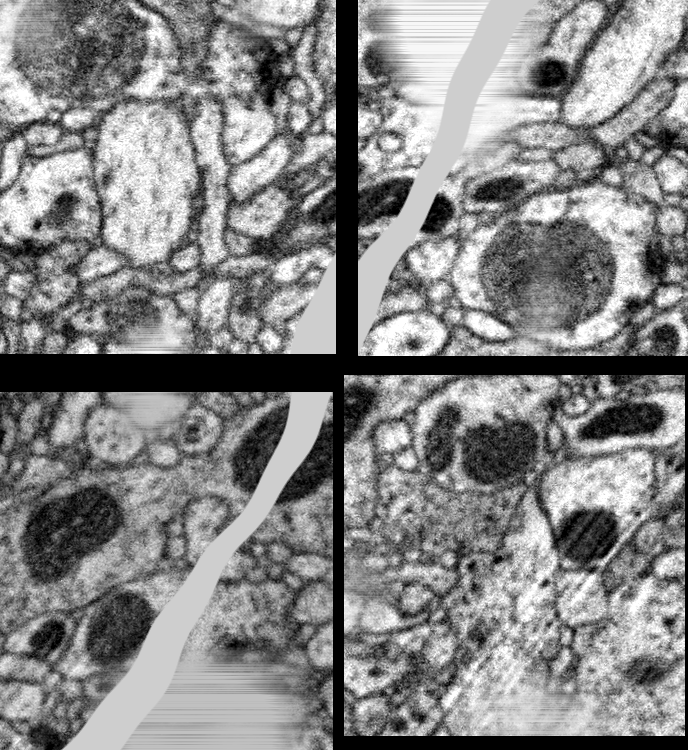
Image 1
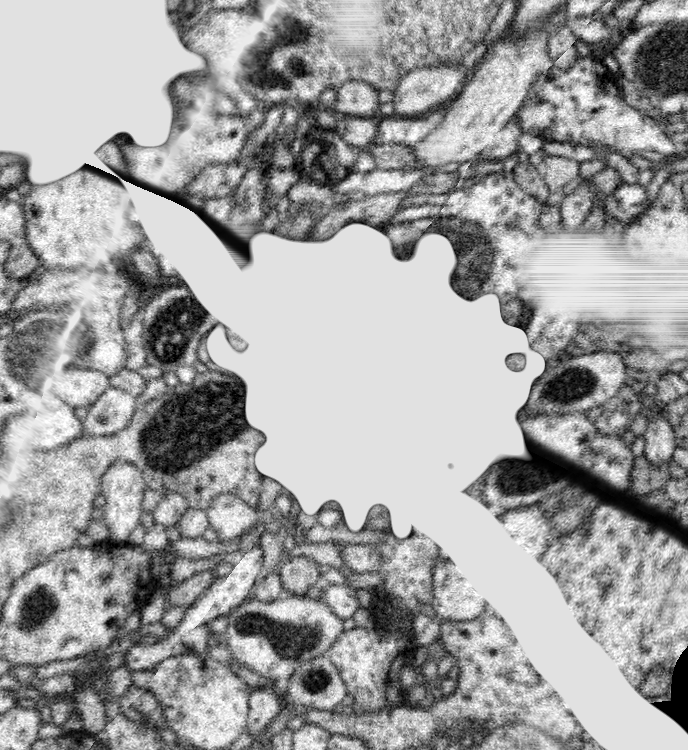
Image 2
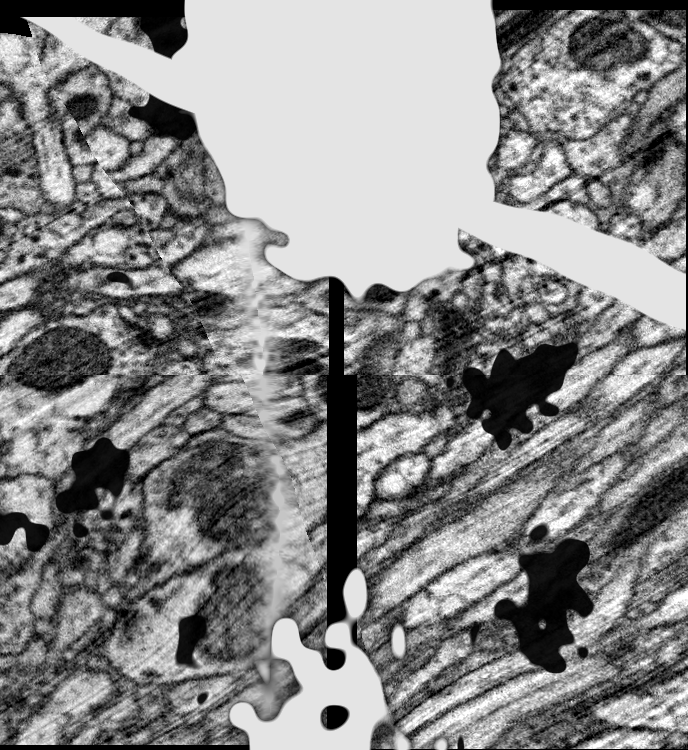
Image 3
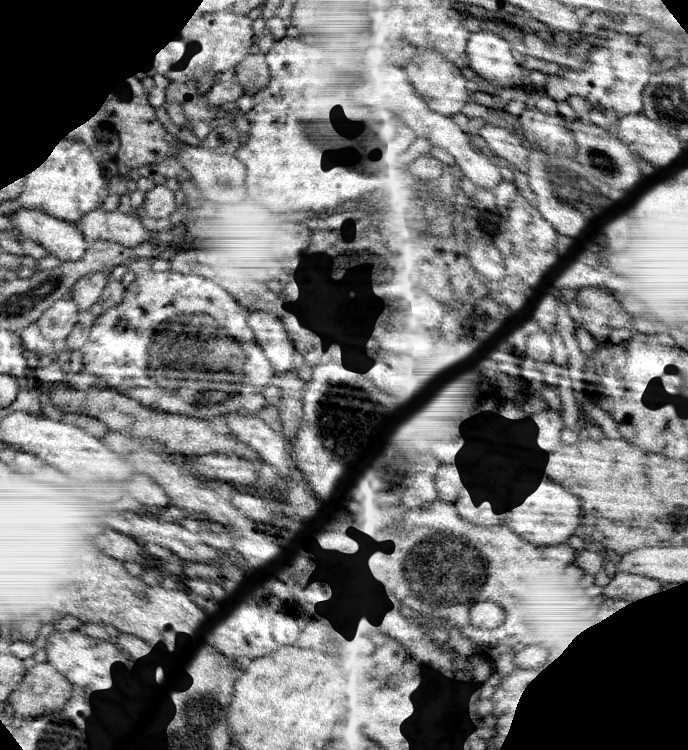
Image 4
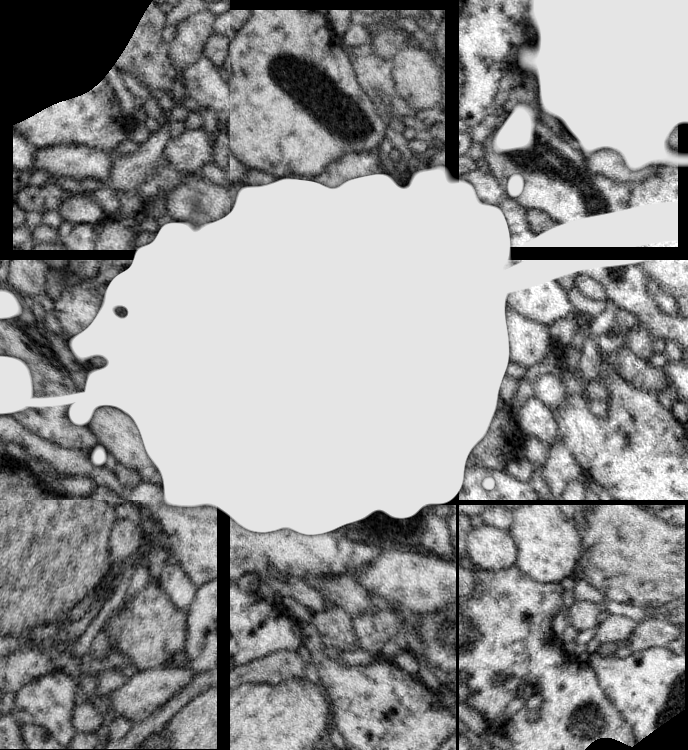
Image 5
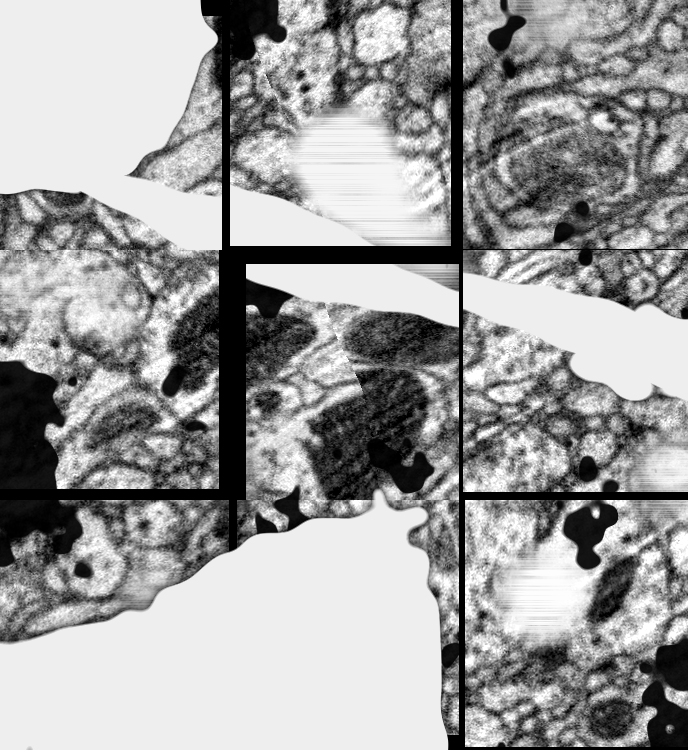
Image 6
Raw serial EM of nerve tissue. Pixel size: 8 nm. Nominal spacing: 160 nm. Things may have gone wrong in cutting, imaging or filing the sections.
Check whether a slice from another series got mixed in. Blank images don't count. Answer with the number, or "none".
3

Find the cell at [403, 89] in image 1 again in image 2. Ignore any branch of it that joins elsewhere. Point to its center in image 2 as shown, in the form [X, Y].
[360, 133]

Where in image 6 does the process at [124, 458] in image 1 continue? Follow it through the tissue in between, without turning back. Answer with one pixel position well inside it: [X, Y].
[84, 550]

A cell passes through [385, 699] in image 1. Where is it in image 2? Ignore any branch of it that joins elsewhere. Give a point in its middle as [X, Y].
[264, 706]

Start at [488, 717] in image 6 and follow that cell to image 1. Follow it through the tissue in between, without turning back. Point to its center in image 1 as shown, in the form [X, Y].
[582, 597]

